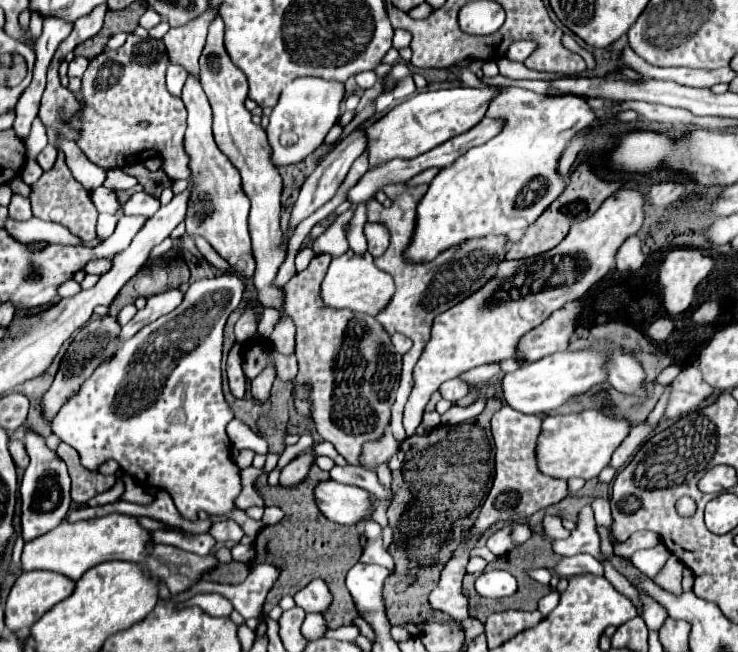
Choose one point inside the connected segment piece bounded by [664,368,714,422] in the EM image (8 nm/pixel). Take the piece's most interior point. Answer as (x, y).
(687, 391)

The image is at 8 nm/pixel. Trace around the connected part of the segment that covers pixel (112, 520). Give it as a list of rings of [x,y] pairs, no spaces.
[[[108,514],[104,518],[80,520],[80,522],[62,522],[52,532],[30,540],[22,550],[22,570],[48,570],[60,572],[70,580],[78,580],[88,568],[108,562],[108,560],[124,560],[142,564],[146,558],[146,542],[150,540],[148,532],[138,524],[136,518],[124,514]]]

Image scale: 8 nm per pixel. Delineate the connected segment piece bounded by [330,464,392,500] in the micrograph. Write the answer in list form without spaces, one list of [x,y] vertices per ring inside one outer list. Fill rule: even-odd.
[[[334,464],[334,468],[330,470],[330,476],[332,476],[332,480],[336,480],[336,482],[360,486],[360,488],[364,488],[364,490],[376,494],[378,500],[380,500],[380,498],[392,498],[392,492],[380,486],[380,482],[378,482],[374,470],[366,470],[366,468],[362,468],[362,466],[354,466],[354,464],[346,464],[346,466]]]

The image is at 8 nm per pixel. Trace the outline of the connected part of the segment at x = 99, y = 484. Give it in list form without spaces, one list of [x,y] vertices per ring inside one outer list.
[[[62,442],[56,452],[68,466],[68,472],[72,478],[72,500],[74,502],[88,502],[90,498],[94,498],[94,496],[98,496],[114,486],[114,482],[116,482],[114,474],[104,476],[100,472],[88,472],[80,464],[78,452],[72,446]]]

